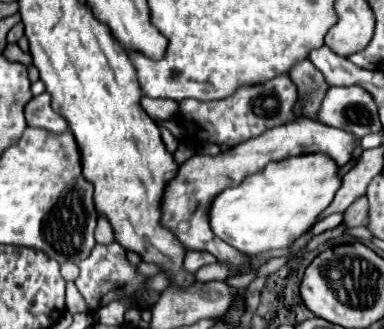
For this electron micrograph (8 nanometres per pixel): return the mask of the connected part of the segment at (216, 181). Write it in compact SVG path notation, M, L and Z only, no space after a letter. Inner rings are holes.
M298 117L292 123L272 127L266 133L262 133L254 139L248 139L240 145L234 145L232 149L226 149L214 157L194 155L192 159L188 159L180 165L176 177L166 187L166 193L162 199L162 223L164 223L164 227L172 229L172 233L186 245L186 249L210 251L220 261L226 261L234 269L240 269L244 263L244 255L238 253L236 249L232 249L222 239L218 239L210 229L208 209L212 205L212 199L220 191L224 191L228 187L236 187L240 181L244 181L244 177L262 171L268 163L282 161L282 159L294 157L294 155L320 151L320 153L328 153L338 165L346 165L350 161L350 155L352 155L352 149L356 147L356 143L358 143L356 135L348 135L346 131L340 131L336 127L328 127L328 125L318 123L314 119L308 119L308 117ZM180 223L188 223L186 233L178 231Z

